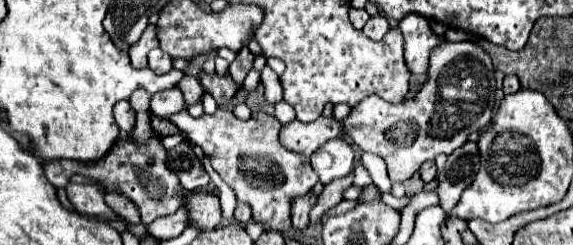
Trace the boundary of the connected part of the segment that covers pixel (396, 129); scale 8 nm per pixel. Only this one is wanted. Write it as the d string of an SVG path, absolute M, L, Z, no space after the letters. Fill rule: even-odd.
M444 42L430 56L428 80L416 94L416 108L402 108L402 104L390 104L380 96L368 96L342 122L320 116L308 124L300 120L282 124L280 142L294 154L312 156L324 142L346 130L348 138L364 152L384 158L392 184L402 184L418 172L424 160L434 160L438 154L452 154L466 142L468 132L476 132L488 124L494 112L494 90L492 60L480 46L472 42ZM444 94L454 94L454 102L444 100Z

